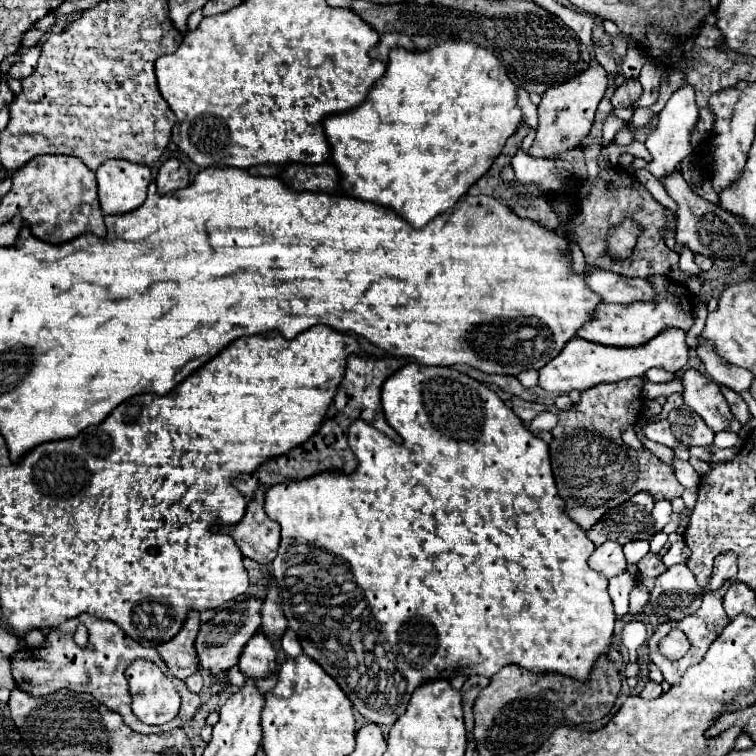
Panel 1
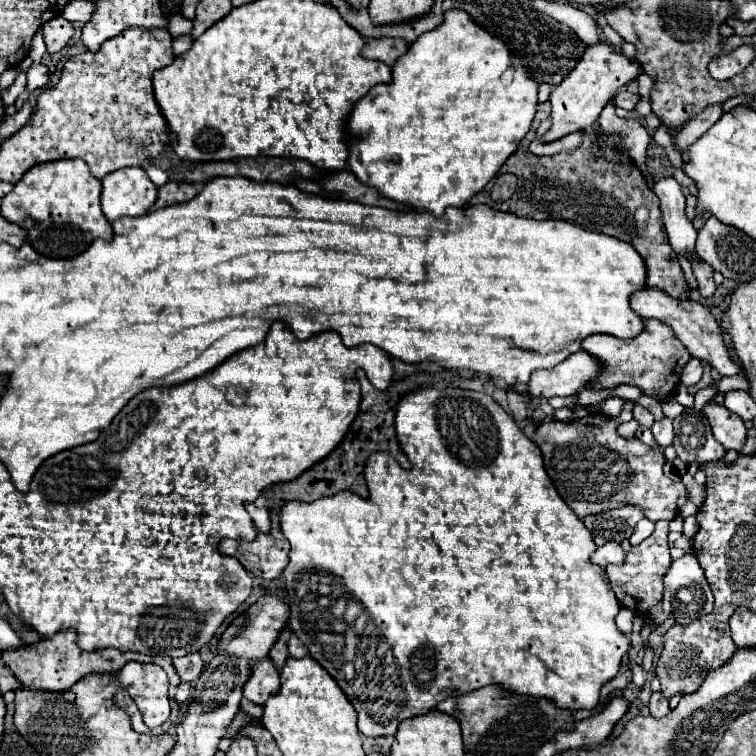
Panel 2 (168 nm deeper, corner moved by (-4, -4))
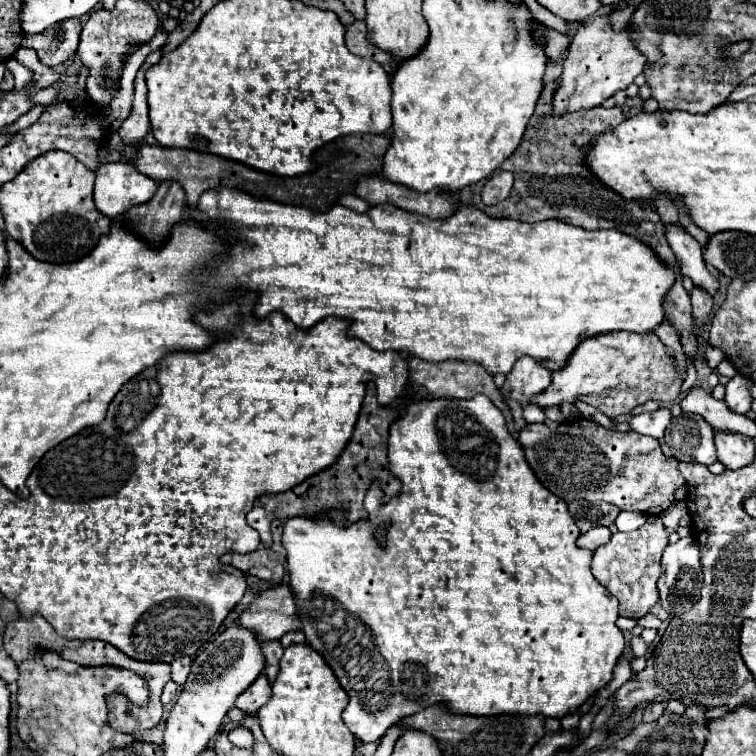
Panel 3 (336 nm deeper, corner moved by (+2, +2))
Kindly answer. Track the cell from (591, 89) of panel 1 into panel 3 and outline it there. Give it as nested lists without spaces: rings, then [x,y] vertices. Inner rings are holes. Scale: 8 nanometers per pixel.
[[[591,16],[577,28],[577,34],[571,38],[567,58],[563,60],[563,74],[553,96],[555,116],[563,116],[575,110],[587,110],[601,106],[603,100],[611,98],[617,90],[625,90],[635,76],[643,72],[647,58],[635,48],[627,32],[613,32],[607,18]]]

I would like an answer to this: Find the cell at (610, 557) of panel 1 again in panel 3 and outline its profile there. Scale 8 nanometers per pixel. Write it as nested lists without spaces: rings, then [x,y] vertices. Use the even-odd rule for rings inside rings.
[[[595,526],[595,528],[591,528],[591,532],[585,532],[579,536],[577,546],[587,548],[587,550],[595,550],[595,548],[607,544],[609,540],[611,540],[611,530],[605,526]]]

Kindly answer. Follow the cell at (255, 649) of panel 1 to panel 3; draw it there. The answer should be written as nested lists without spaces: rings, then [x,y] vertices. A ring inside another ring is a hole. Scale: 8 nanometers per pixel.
[[[261,674],[255,680],[255,684],[251,684],[251,688],[247,688],[247,692],[243,692],[239,696],[239,700],[235,702],[235,706],[241,708],[247,714],[255,714],[269,698],[271,698],[271,684],[269,684],[267,676]]]

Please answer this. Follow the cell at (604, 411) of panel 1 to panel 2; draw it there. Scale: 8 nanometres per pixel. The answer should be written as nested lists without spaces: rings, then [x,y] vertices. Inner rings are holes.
[[[625,402],[619,418],[601,416],[599,424],[541,424],[531,438],[543,454],[543,466],[559,496],[579,518],[585,518],[587,514],[601,514],[601,510],[627,504],[639,506],[645,518],[651,522],[673,520],[677,516],[677,498],[685,496],[685,486],[681,482],[669,480],[663,474],[663,466],[667,462],[663,452],[645,446],[637,438],[625,440],[617,434],[617,428],[633,418],[633,406],[633,402]]]

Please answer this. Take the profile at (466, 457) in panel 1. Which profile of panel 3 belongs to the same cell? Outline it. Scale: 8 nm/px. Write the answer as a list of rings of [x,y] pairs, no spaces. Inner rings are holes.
[[[477,394],[469,400],[412,400],[405,415],[391,424],[389,452],[391,472],[401,478],[403,488],[397,496],[391,496],[389,502],[383,502],[385,492],[379,480],[375,480],[365,496],[365,520],[355,524],[339,524],[339,520],[335,520],[335,512],[331,512],[331,516],[323,516],[323,520],[307,520],[307,516],[295,516],[283,526],[289,586],[299,608],[301,630],[307,636],[307,644],[325,658],[339,684],[349,694],[349,704],[343,712],[347,728],[363,742],[377,742],[389,726],[431,704],[437,704],[439,700],[447,702],[451,712],[471,716],[521,712],[561,718],[565,714],[573,714],[589,700],[589,696],[593,696],[613,678],[613,668],[623,654],[625,638],[623,632],[615,626],[615,620],[619,618],[619,602],[591,574],[593,552],[575,544],[581,532],[575,520],[571,520],[567,504],[543,488],[543,484],[539,484],[527,460],[523,460],[523,446],[509,434],[501,410],[485,394]],[[385,524],[385,544],[379,544],[375,532]]]

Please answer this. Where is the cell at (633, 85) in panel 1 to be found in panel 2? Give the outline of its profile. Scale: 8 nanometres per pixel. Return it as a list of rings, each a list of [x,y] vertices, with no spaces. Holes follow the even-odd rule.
[[[621,90],[621,92],[617,94],[617,98],[615,98],[615,106],[625,108],[625,110],[633,110],[637,102],[639,102],[639,96],[635,96],[635,94],[627,92],[627,90]]]

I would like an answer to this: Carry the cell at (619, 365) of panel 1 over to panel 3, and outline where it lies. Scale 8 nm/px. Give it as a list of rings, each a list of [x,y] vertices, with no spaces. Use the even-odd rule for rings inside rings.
[[[523,356],[523,360],[515,362],[511,374],[507,374],[507,382],[505,386],[501,388],[503,396],[507,398],[513,398],[521,404],[523,409],[523,417],[527,423],[543,423],[546,419],[544,411],[537,405],[533,405],[531,400],[539,394],[539,392],[545,392],[551,384],[551,368],[543,368],[543,364],[535,364],[535,360],[531,360],[531,356]]]

